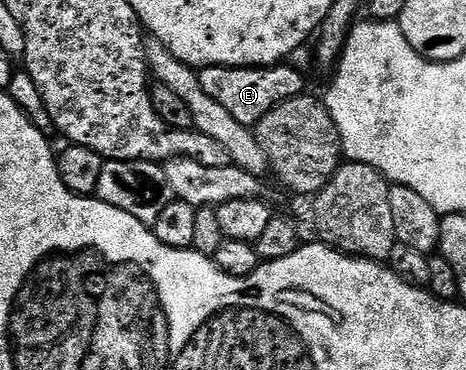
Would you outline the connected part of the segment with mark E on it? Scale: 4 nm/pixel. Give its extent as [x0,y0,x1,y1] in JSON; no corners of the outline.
[200,65,306,128]

